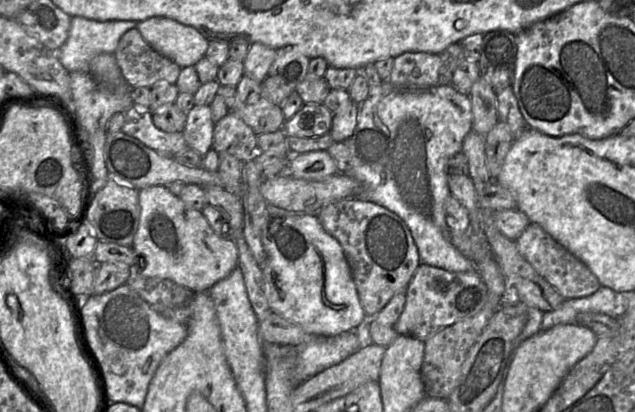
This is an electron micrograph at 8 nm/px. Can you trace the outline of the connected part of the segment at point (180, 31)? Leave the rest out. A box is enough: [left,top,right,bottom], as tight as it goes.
[136,16,209,68]

